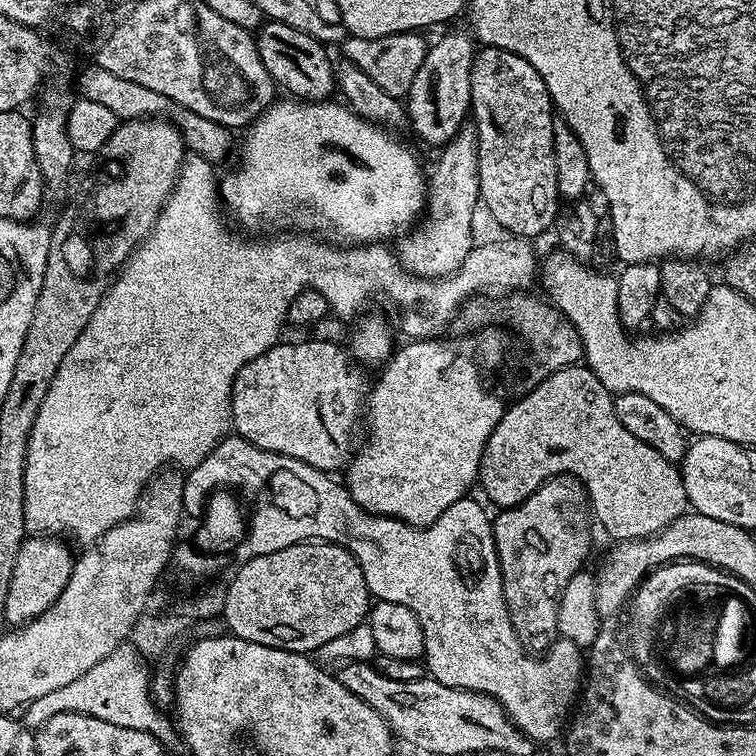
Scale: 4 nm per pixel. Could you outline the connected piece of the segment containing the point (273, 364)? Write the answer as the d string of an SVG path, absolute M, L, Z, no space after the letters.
M300 340L297 344L284 344L285 342L277 342L270 350L266 350L266 354L262 354L258 358L254 358L250 362L246 362L246 366L242 366L242 370L238 370L238 374L232 383L232 428L235 435L241 436L243 440L248 440L254 446L258 446L267 452L274 454L282 454L290 458L298 458L298 462L306 462L310 466L317 468L319 472L336 474L336 471L347 469L353 455L352 439L356 436L356 427L361 427L362 413L366 408L366 401L370 391L370 380L364 377L365 369L359 363L353 361L349 349L344 348L340 344L335 344L332 340Z

